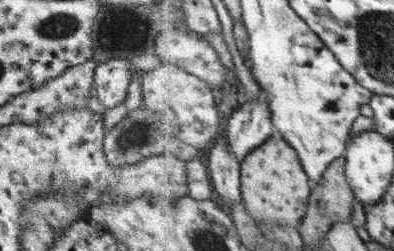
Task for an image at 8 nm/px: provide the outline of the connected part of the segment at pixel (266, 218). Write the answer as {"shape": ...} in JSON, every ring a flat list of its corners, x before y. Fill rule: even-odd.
{"shape":[[279,132,271,137,242,162,244,202,258,223,279,222,284,226,298,227,309,210,309,198,313,194,312,180,307,176,298,150,286,142]]}

